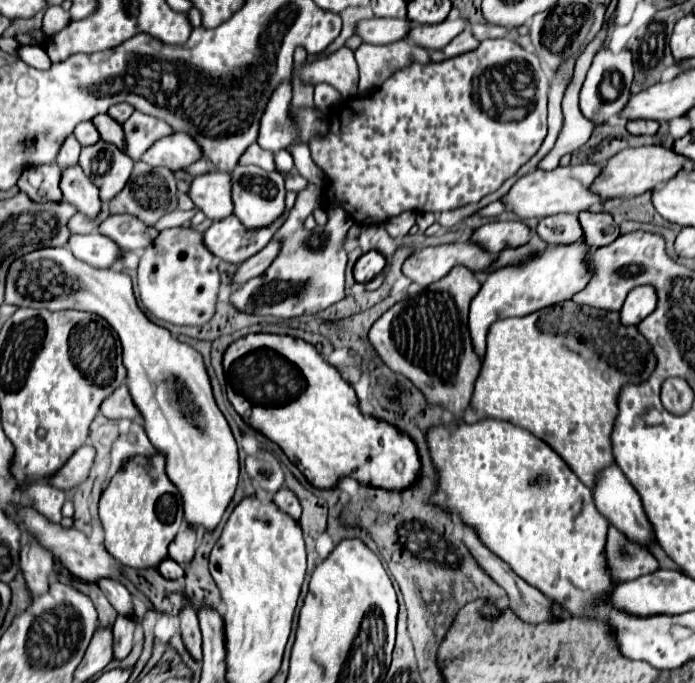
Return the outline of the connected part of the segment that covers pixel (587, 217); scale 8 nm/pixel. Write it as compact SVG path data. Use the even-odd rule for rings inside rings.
M581 212L579 224L583 228L583 238L589 246L607 246L619 236L619 226L607 212Z

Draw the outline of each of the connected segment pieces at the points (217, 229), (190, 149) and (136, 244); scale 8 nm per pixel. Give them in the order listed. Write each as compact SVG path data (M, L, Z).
M232 214L225 220L213 222L205 230L203 242L213 256L231 264L241 264L257 250L267 246L267 242L273 238L273 232L278 230L284 221L285 216L278 218L271 226L261 228L261 232L245 232L245 226Z
M183 132L165 136L165 140L159 140L159 144L153 144L153 148L149 148L145 156L141 156L141 160L151 166L165 166L171 170L187 168L201 158L203 158L203 152L197 146L197 142Z
M111 214L99 226L99 232L109 236L123 250L131 250L131 252L141 252L159 234L155 228L141 224L141 220L133 220L133 216L121 216L121 214Z

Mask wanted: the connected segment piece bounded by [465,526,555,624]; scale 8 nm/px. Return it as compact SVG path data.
M465 526L465 546L473 554L473 558L485 568L485 572L489 572L489 576L493 576L493 580L507 592L509 604L513 606L513 612L521 620L531 624L555 622L555 618L549 616L549 604L551 604L549 598L531 584L527 584L521 576L517 576L513 568L509 568L509 564L505 564L499 556L489 552L489 548L485 548L477 540L477 534L467 526Z

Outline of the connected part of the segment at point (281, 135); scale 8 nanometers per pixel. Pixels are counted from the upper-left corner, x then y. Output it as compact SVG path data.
M281 82L265 106L259 122L257 144L269 152L279 152L299 136L299 124L291 116L291 82Z

